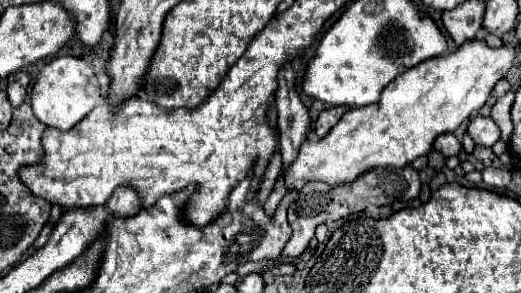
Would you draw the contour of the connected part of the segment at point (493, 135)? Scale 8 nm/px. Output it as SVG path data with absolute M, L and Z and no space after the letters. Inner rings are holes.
M476 116L468 124L468 132L476 144L482 146L494 146L500 140L500 130L492 118Z

